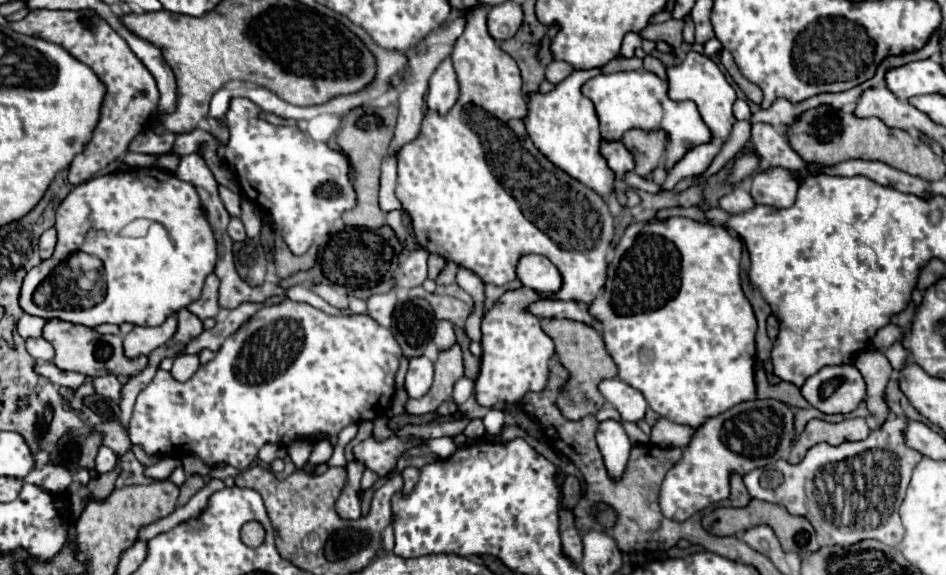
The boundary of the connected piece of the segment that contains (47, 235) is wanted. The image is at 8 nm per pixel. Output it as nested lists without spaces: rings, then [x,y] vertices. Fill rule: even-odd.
[[[49,228],[43,232],[41,240],[39,240],[39,250],[41,250],[41,258],[51,258],[53,250],[57,244],[57,236],[55,236],[55,228]]]

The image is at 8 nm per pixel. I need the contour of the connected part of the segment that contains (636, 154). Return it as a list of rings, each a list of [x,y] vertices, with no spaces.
[[[629,130],[627,134],[623,134],[621,142],[633,154],[635,174],[645,178],[659,166],[663,158],[663,146],[665,146],[663,134],[647,134],[643,130]]]

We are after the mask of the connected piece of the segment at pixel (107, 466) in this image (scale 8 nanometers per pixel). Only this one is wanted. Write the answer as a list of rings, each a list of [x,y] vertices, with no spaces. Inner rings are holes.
[[[107,446],[99,448],[99,454],[95,458],[95,470],[97,472],[111,472],[115,468],[115,454]]]

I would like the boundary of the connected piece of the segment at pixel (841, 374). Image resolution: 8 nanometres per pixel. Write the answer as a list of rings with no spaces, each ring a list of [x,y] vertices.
[[[853,364],[827,366],[801,386],[803,398],[825,414],[853,412],[865,398],[865,380]]]

